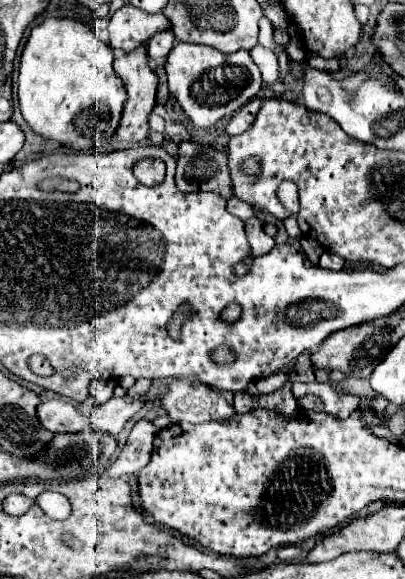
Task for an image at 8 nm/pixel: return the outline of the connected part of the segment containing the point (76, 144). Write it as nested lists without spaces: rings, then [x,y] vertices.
[[[45,18],[31,28],[19,62],[19,104],[21,114],[33,132],[73,150],[97,150],[111,142],[121,120],[123,102],[125,86],[113,72],[113,50],[107,48],[91,26],[71,18]]]

